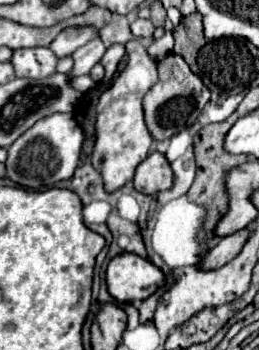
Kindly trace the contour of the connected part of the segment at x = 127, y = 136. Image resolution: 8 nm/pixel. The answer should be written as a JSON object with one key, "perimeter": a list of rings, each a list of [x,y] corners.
{"perimeter":[[[136,39],[126,43],[126,53],[128,53],[128,65],[116,77],[116,83],[108,87],[100,97],[98,117],[96,117],[96,145],[90,157],[92,167],[104,177],[104,187],[108,193],[132,181],[136,167],[150,155],[150,147],[152,147],[152,135],[148,133],[144,123],[142,97],[158,81],[156,63],[148,57],[144,45]]]}

